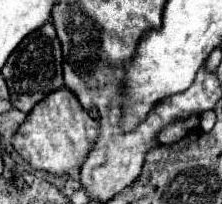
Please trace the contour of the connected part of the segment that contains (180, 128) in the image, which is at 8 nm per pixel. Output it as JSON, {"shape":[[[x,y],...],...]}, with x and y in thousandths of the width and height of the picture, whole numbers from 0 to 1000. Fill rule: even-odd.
{"shape":[[[851,574],[833,593],[806,593],[806,603],[779,603],[779,613],[752,613],[725,652],[716,652],[716,701],[788,701],[806,691],[815,672],[833,672],[860,632],[878,632],[896,613],[896,574]]]}

